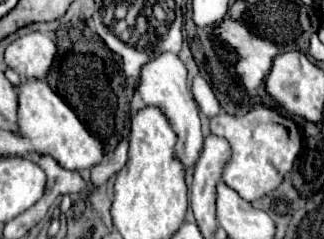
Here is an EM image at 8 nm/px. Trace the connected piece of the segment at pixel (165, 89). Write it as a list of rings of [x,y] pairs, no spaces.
[[[161,53],[151,63],[145,63],[141,71],[141,83],[137,87],[137,95],[145,105],[159,107],[163,115],[167,115],[173,131],[177,133],[177,145],[175,145],[175,157],[183,163],[185,171],[189,171],[195,161],[199,159],[199,151],[203,147],[203,135],[201,135],[201,121],[199,121],[199,109],[197,103],[187,87],[187,69],[181,63],[181,59],[173,53]]]

